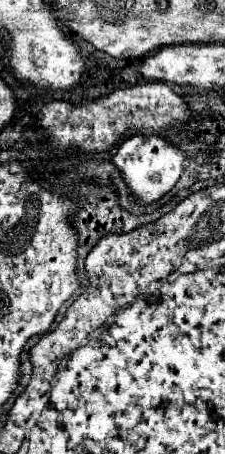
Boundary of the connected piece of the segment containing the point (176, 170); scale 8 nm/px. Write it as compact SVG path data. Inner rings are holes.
M136 135L120 145L118 153L112 157L112 163L122 173L122 179L128 185L130 195L136 199L136 203L146 207L156 203L162 195L166 195L176 185L176 181L182 175L184 157L186 157L184 151L174 149L158 135L144 135L144 137Z

